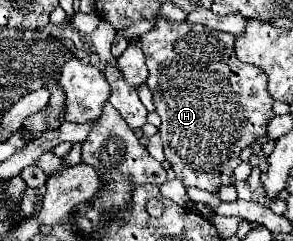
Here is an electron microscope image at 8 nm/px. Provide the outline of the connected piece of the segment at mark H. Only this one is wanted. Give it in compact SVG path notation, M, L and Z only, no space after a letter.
M159 20L153 30L141 36L145 64L149 68L147 86L161 118L159 136L165 158L171 162L175 176L187 188L219 192L223 186L235 186L233 170L241 164L241 150L267 134L273 112L273 96L267 90L267 74L253 64L245 64L235 56L235 36L217 32L201 24Z

